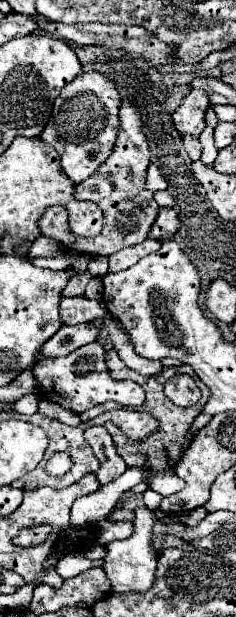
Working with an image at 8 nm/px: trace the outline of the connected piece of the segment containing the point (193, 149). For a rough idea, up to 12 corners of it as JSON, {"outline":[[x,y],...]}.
{"outline":[[184,137],[184,147],[192,161],[200,159],[198,139]]}

